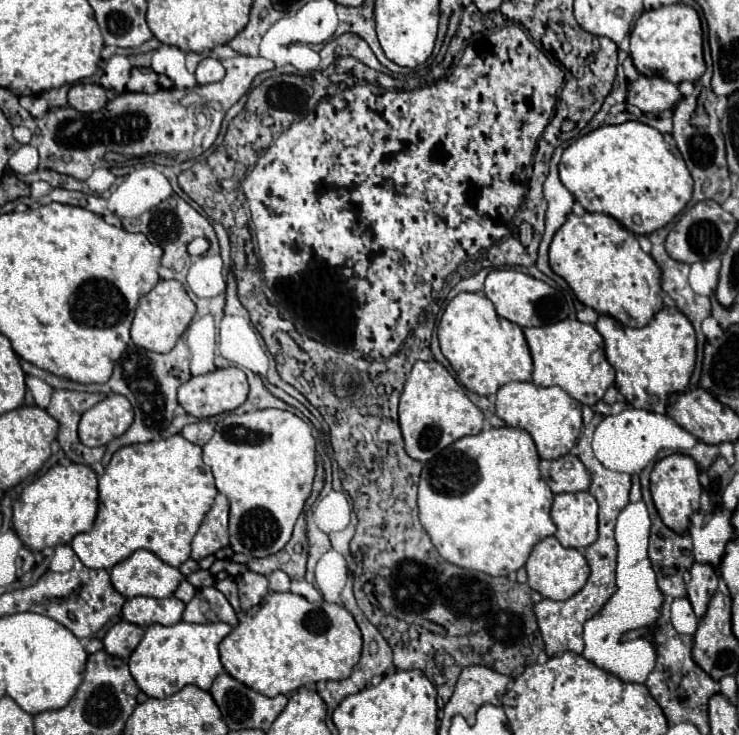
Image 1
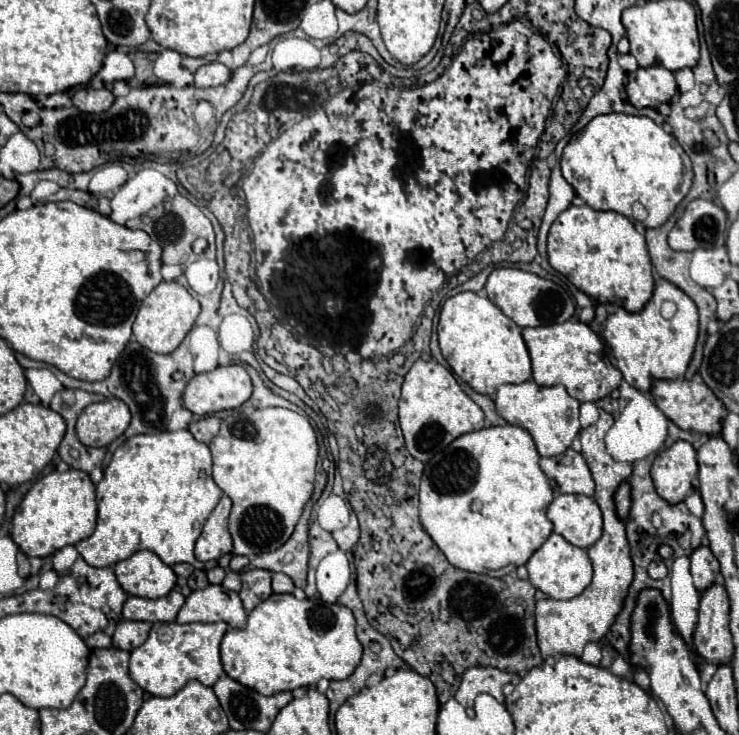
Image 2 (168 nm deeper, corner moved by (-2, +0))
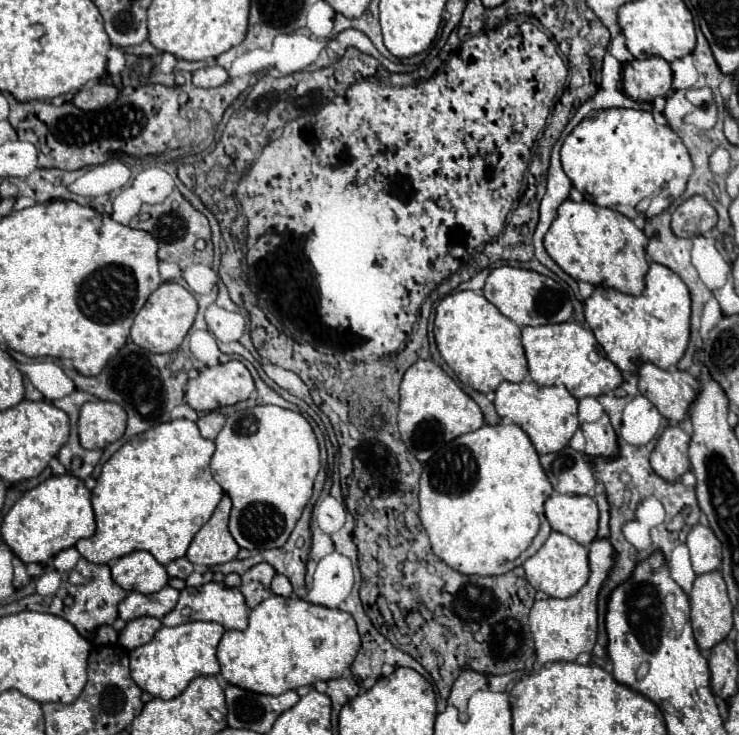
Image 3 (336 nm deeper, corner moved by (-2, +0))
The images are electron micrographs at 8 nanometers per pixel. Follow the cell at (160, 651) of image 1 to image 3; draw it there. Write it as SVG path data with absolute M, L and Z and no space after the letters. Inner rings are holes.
M189 621L177 627L161 627L153 641L135 647L131 657L131 677L147 693L159 699L175 699L185 691L191 679L199 675L217 675L219 663L215 647L223 637L223 625L213 621Z

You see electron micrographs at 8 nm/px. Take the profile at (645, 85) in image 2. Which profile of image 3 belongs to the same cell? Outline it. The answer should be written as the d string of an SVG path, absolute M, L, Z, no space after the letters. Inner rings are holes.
M651 55L643 61L633 59L623 65L625 93L635 101L651 103L655 97L667 97L671 91L671 67L665 59Z

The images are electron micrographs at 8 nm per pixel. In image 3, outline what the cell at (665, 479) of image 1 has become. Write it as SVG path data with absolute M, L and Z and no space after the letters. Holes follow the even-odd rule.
M667 425L651 451L651 467L665 481L677 481L689 469L689 435L679 425Z

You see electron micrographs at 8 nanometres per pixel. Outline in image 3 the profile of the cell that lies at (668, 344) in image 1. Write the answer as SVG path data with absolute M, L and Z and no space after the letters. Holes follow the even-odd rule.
M651 263L645 275L645 289L641 295L627 295L611 287L597 285L589 299L585 299L585 319L611 359L621 371L635 373L641 363L655 363L661 369L675 367L689 343L691 299L689 289L681 277L661 263Z

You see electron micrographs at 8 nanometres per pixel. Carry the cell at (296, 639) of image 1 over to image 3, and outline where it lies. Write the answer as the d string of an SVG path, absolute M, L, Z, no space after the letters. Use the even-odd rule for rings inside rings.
M271 595L261 601L249 613L249 627L245 631L225 631L217 647L217 661L221 665L221 677L229 685L237 685L247 691L263 695L281 695L289 689L301 685L313 685L315 681L329 681L341 677L353 663L361 647L355 619L339 609L327 609L321 605L311 605L303 599L285 599Z

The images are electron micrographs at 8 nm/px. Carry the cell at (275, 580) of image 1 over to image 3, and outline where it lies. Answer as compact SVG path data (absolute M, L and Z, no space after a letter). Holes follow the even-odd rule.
M275 575L273 581L271 581L271 591L273 591L275 595L289 597L293 589L291 589L291 583L289 583L289 579L287 579L285 575Z

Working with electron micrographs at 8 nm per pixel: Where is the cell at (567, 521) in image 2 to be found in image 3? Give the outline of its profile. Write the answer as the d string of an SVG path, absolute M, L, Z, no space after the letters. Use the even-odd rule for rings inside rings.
M553 493L545 501L545 517L553 531L569 535L581 545L589 545L597 535L597 503L587 495Z

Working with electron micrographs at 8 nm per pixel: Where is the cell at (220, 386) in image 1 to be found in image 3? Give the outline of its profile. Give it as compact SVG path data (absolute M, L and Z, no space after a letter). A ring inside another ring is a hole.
M231 359L227 363L207 367L195 379L189 379L185 401L195 411L207 413L245 401L253 391L255 383L249 369L241 361Z

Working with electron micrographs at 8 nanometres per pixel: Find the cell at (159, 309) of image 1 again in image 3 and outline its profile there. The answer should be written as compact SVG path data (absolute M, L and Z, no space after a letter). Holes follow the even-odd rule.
M161 283L151 293L143 309L137 313L131 327L131 339L139 347L145 347L145 351L157 351L157 353L175 351L185 339L187 331L191 329L195 313L197 313L197 301L185 287L181 287L179 283Z

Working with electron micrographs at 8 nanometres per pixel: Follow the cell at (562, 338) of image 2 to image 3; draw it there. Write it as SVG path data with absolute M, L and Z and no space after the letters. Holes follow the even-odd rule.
M565 321L559 325L539 325L525 327L521 333L521 343L529 363L529 375L537 385L565 385L575 399L599 397L607 391L613 391L623 383L623 375L617 365L604 356L593 331L577 325L575 321Z

